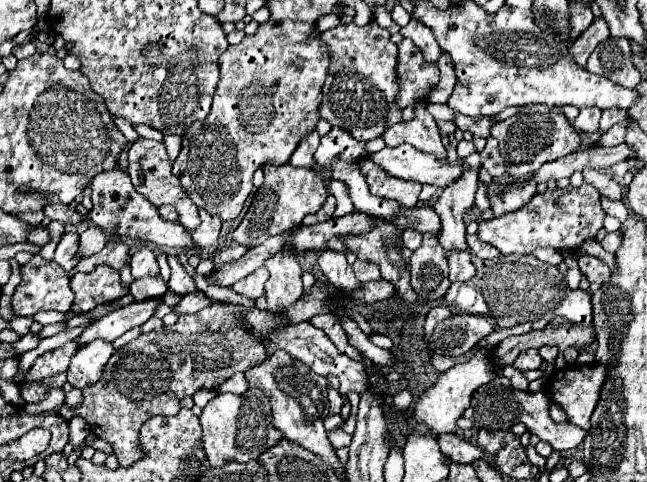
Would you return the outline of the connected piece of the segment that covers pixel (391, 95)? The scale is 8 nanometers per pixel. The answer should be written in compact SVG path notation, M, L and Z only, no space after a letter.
M375 21L365 27L357 27L355 23L337 25L319 35L331 51L319 115L331 125L349 131L359 141L381 137L387 127L401 121L401 109L397 105L399 53L397 45L389 41L389 35L391 33Z

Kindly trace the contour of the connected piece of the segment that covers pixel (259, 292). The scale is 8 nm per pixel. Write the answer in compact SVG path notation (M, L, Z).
M259 267L259 269L253 271L251 275L247 275L245 279L237 281L231 289L233 289L235 293L239 293L239 295L243 295L243 297L255 301L255 299L259 299L259 297L265 295L265 281L267 281L267 277L269 277L267 269L265 269L265 267Z

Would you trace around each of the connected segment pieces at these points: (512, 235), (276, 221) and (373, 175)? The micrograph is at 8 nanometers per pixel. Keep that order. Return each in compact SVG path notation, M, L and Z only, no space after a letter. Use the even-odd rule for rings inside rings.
M583 183L581 187L565 187L565 189L549 189L547 193L537 193L529 205L519 211L493 217L491 221L479 223L479 239L497 247L503 255L519 253L529 255L539 247L553 247L557 251L577 251L587 239L593 239L599 229L603 229L605 211L601 207L599 191Z
M265 165L265 183L255 191L249 211L245 213L239 227L233 231L233 239L247 249L261 245L267 237L285 233L293 227L299 227L305 215L317 213L327 199L325 191L325 179L331 179L329 169L325 169L325 175L319 175L311 169L293 167L293 165Z
M367 163L361 169L363 169L363 175L365 175L367 185L369 185L373 195L389 197L391 201L397 201L397 203L405 205L405 209L417 205L417 197L419 197L419 191L421 191L419 183L391 177L373 163Z

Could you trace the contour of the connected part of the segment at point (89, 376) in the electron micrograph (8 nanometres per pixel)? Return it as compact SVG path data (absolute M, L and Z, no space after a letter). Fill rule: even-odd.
M99 339L81 347L71 359L71 365L67 369L67 381L75 389L85 389L87 385L95 385L111 355L113 355L113 345Z

